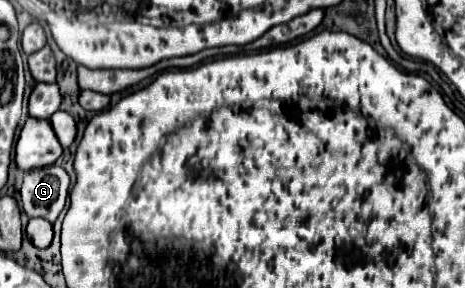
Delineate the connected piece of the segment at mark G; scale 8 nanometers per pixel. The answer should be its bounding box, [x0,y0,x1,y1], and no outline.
[21,164,69,224]

